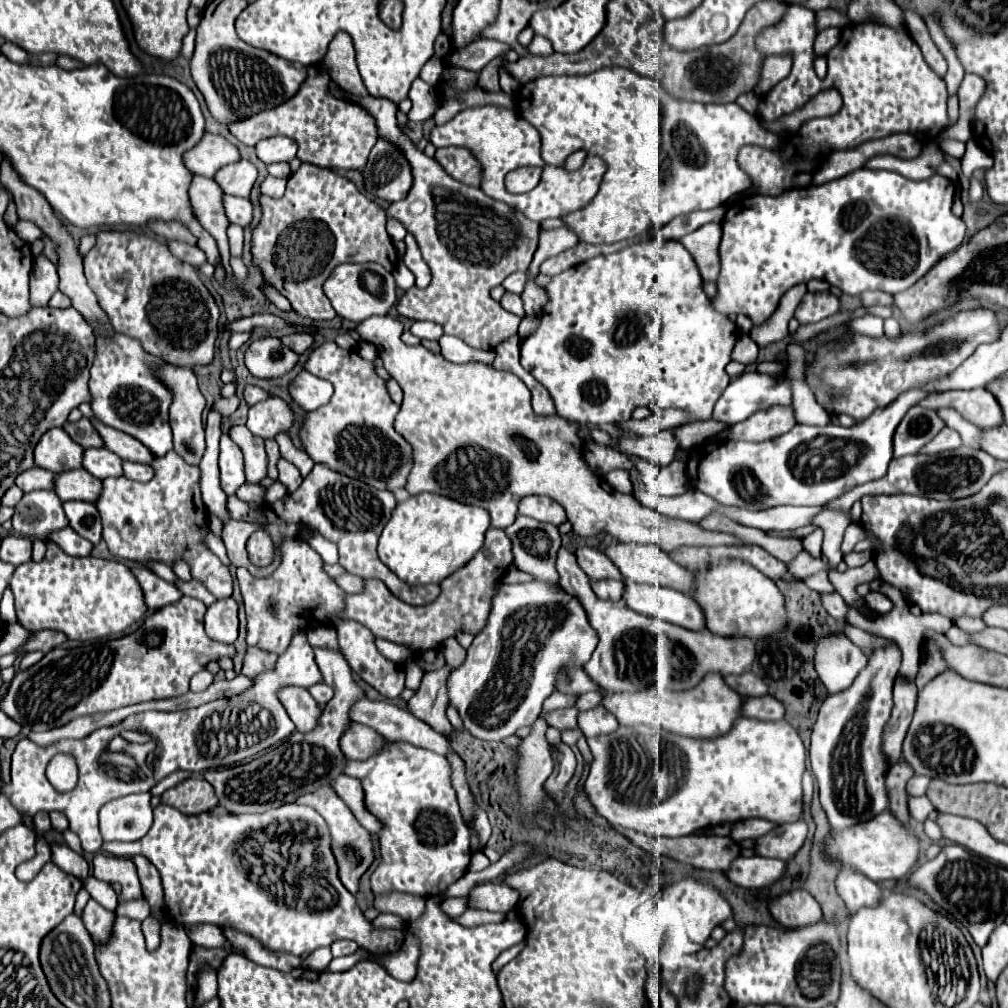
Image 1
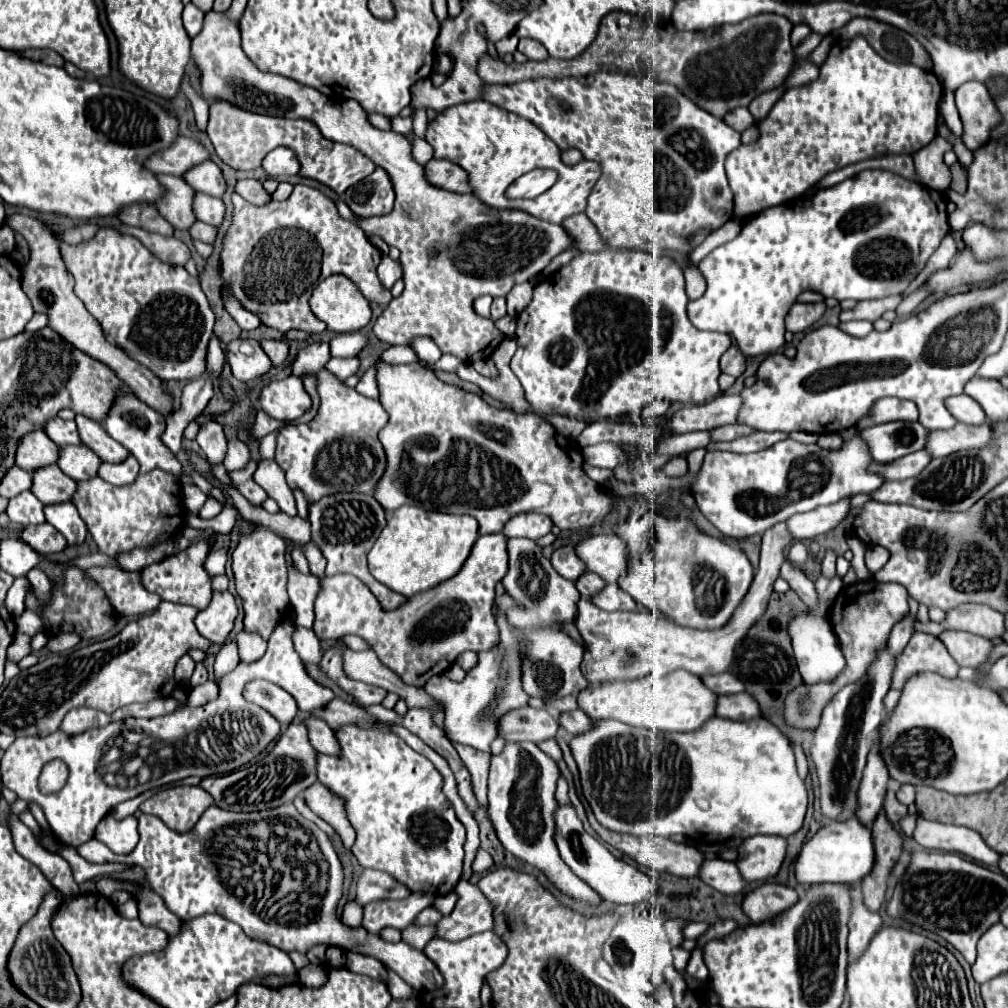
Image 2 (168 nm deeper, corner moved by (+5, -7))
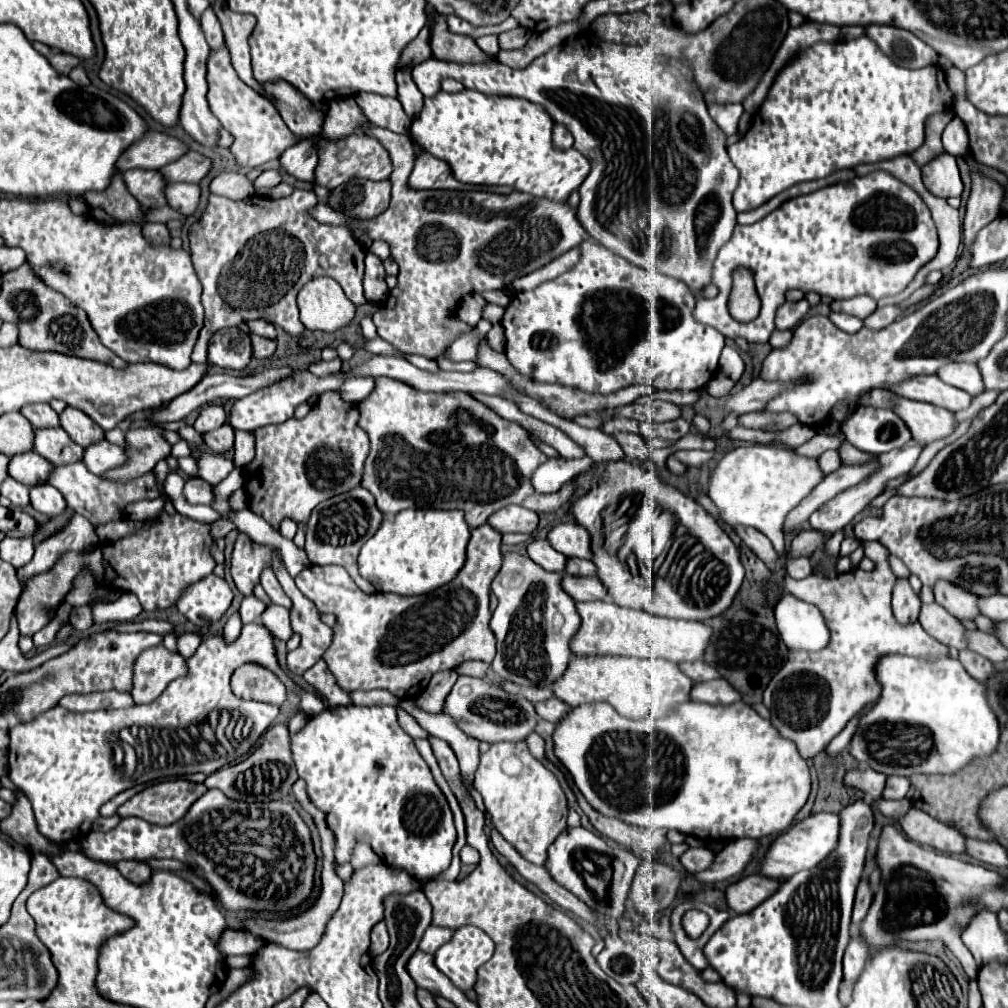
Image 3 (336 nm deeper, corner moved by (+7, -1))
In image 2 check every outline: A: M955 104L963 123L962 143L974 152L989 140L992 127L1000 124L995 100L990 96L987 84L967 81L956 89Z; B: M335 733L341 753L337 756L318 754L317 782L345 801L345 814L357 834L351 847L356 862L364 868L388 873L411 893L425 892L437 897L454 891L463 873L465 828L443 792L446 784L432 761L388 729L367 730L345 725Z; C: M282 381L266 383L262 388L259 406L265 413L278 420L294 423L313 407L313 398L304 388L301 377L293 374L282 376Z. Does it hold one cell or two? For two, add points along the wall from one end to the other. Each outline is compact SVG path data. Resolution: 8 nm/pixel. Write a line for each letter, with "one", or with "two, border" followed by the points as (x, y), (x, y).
A: one
B: one
C: one

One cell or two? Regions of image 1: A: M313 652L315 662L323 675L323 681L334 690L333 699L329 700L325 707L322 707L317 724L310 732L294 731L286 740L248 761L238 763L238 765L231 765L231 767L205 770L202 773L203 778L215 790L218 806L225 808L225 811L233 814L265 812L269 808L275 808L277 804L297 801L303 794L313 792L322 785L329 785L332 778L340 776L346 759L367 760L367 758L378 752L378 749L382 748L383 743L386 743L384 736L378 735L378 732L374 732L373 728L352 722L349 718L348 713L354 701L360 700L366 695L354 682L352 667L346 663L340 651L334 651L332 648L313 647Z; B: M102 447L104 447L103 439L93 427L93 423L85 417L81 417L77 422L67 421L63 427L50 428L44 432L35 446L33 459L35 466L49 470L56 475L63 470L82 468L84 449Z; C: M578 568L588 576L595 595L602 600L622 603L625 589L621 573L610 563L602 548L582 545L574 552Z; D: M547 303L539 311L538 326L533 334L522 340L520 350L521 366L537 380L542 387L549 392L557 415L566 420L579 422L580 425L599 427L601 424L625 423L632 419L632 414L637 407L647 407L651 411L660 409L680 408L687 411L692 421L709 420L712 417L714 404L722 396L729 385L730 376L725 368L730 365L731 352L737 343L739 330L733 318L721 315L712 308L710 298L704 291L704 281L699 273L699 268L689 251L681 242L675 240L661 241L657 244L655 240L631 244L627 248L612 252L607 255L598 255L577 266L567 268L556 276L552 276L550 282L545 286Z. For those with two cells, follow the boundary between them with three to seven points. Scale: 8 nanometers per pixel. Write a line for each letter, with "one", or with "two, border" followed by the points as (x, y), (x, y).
A: two, border (351, 722), (344, 728), (338, 740), (340, 751), (346, 758)
B: two, border (63, 427), (64, 431), (84, 448)
C: two, border (621, 580), (618, 578), (605, 578), (590, 581)
D: one

